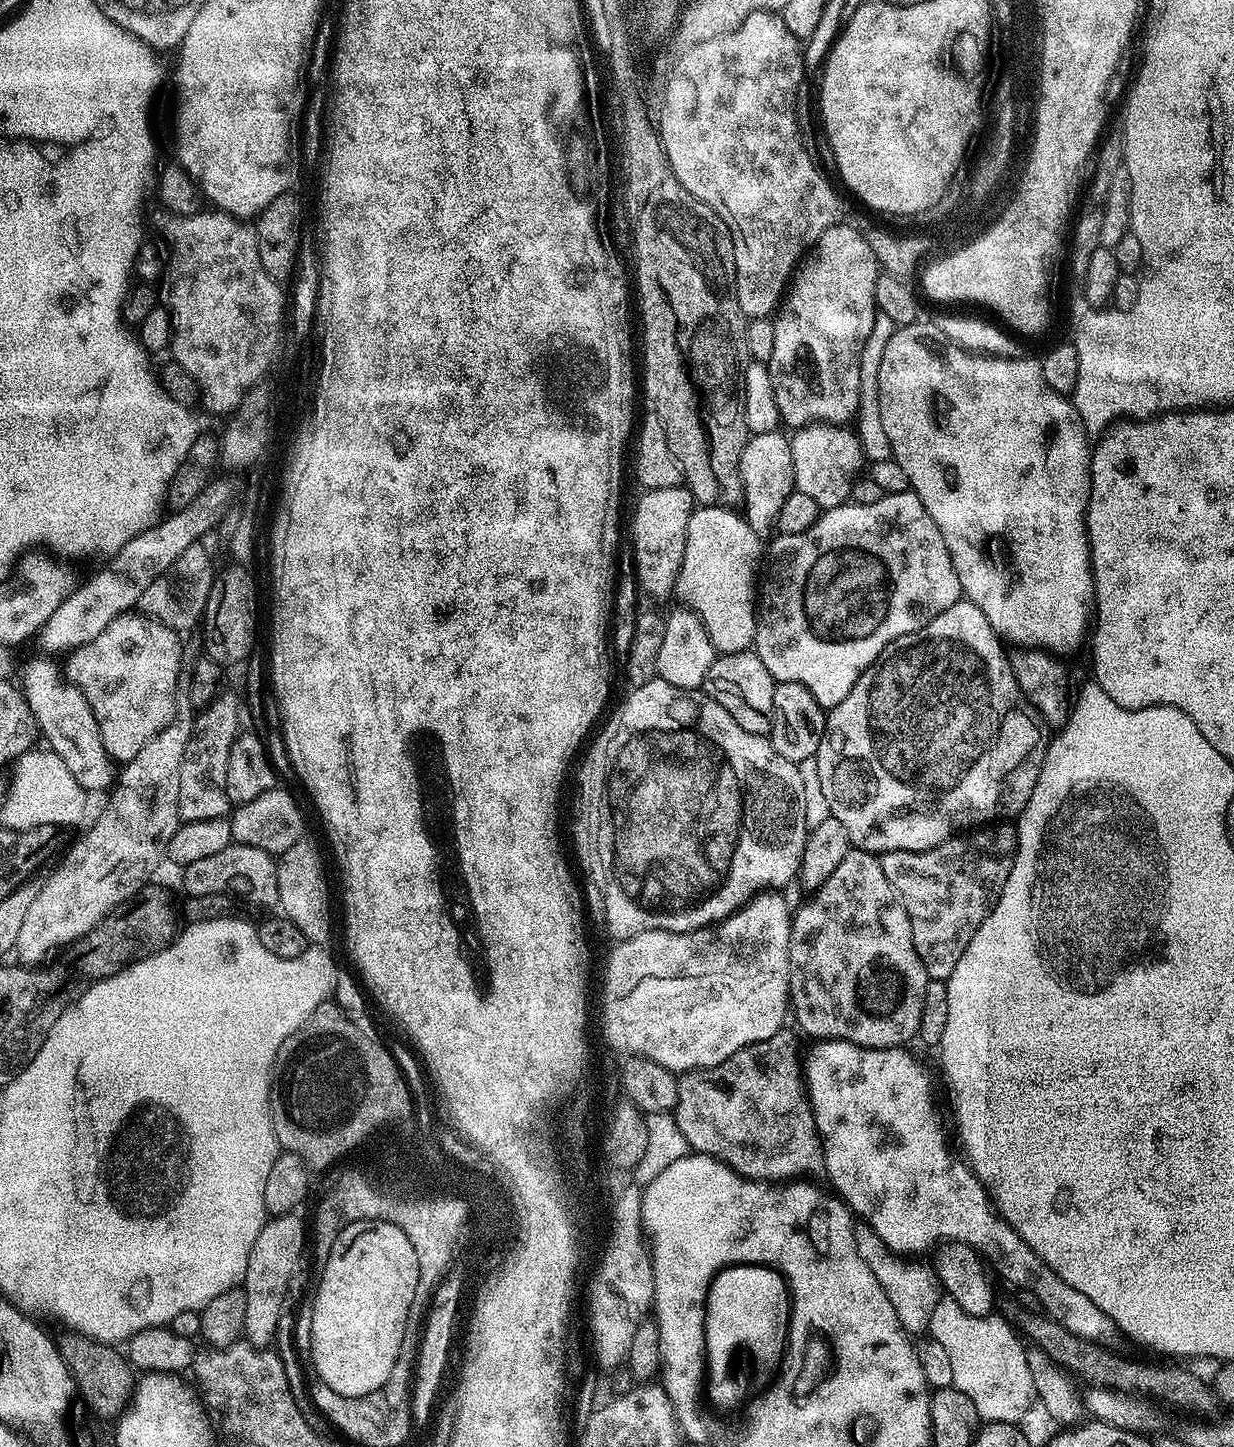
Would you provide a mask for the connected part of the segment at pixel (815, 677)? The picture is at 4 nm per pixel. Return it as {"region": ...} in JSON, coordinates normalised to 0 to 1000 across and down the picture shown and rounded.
{"region":[[[739,339],[735,340],[720,340],[712,344],[712,347],[704,348],[695,348],[693,347],[685,347],[679,349],[678,351],[673,351],[665,353],[665,357],[650,369],[640,369],[639,370],[632,369],[625,374],[626,376],[626,396],[622,398],[622,402],[619,404],[619,410],[614,412],[614,425],[613,427],[613,442],[611,443],[611,450],[614,455],[618,455],[618,460],[624,463],[626,470],[636,473],[643,471],[650,473],[665,489],[673,491],[692,477],[692,471],[701,463],[705,461],[708,457],[713,455],[713,451],[721,444],[731,441],[734,438],[741,438],[741,435],[747,435],[763,422],[770,422],[778,414],[778,403],[776,397],[773,394],[773,388],[770,386],[770,380],[767,380],[767,372],[763,372],[763,366],[757,364],[757,358],[750,355],[750,350],[744,344],[744,341]]]}

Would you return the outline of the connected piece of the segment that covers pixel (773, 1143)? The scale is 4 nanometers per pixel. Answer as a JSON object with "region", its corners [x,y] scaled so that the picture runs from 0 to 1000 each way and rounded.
{"region":[[[639,712],[628,713],[624,717],[621,717],[613,721],[605,723],[598,726],[588,734],[582,737],[575,738],[564,738],[562,741],[555,741],[550,744],[551,750],[549,751],[549,762],[546,766],[548,777],[549,781],[553,781],[553,786],[556,786],[558,794],[562,797],[569,799],[578,799],[579,802],[584,802],[591,807],[596,809],[600,813],[605,813],[607,815],[618,815],[620,817],[639,817],[643,814],[655,814],[657,810],[669,809],[668,804],[668,792],[665,789],[665,782],[661,780],[661,774],[658,772],[658,762],[655,761],[655,755],[650,743],[650,733],[647,729],[645,730],[645,716]]]}

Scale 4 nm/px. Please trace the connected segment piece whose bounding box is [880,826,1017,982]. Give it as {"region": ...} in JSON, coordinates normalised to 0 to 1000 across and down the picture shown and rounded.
{"region":[[[797,571],[784,576],[776,576],[754,587],[724,587],[713,592],[715,604],[721,607],[721,612],[724,612],[726,620],[737,634],[741,657],[744,657],[744,662],[747,662],[753,677],[767,679],[770,673],[773,673],[773,668],[776,668],[780,659],[783,659],[783,654],[786,654],[789,645],[793,645],[796,637],[799,637],[804,627],[809,623],[812,612],[815,612],[818,598],[823,592],[824,580],[823,572],[814,572],[817,571]]]}

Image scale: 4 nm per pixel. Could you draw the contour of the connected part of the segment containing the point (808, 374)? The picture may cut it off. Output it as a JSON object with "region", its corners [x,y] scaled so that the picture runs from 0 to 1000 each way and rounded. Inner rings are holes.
{"region":[[[679,153],[669,158],[648,180],[626,221],[627,245],[624,245],[621,251],[632,290],[636,294],[639,293],[642,297],[662,292],[684,294],[694,289],[696,281],[696,247],[699,247],[699,239],[702,239],[705,225],[708,225],[712,215],[708,206],[712,183],[699,160],[684,154]]]}

